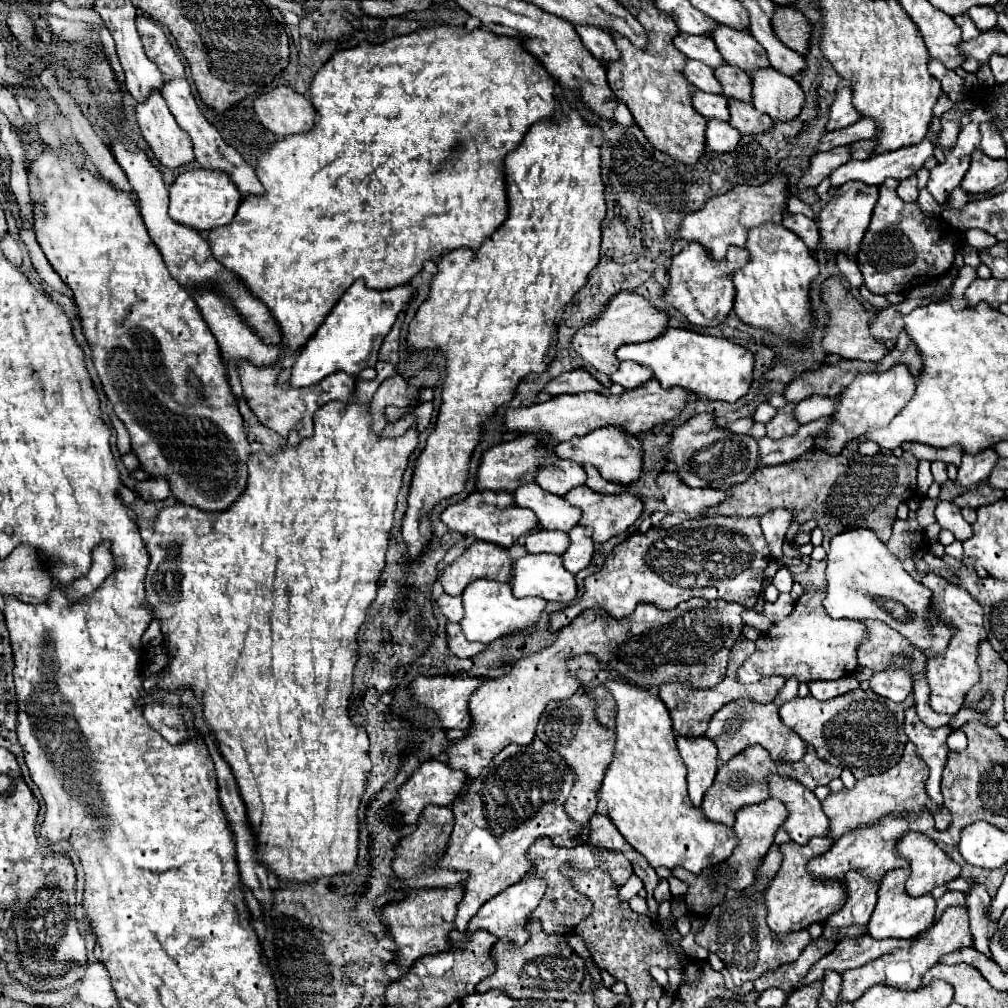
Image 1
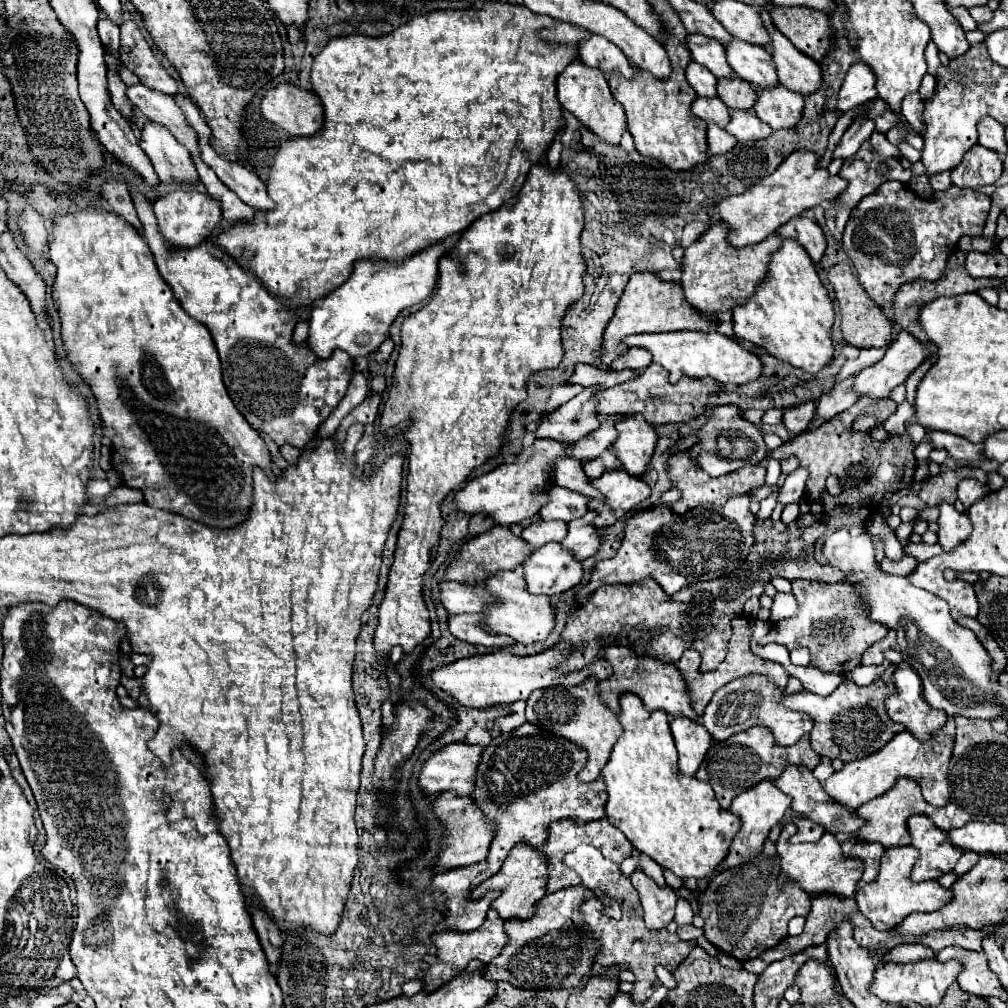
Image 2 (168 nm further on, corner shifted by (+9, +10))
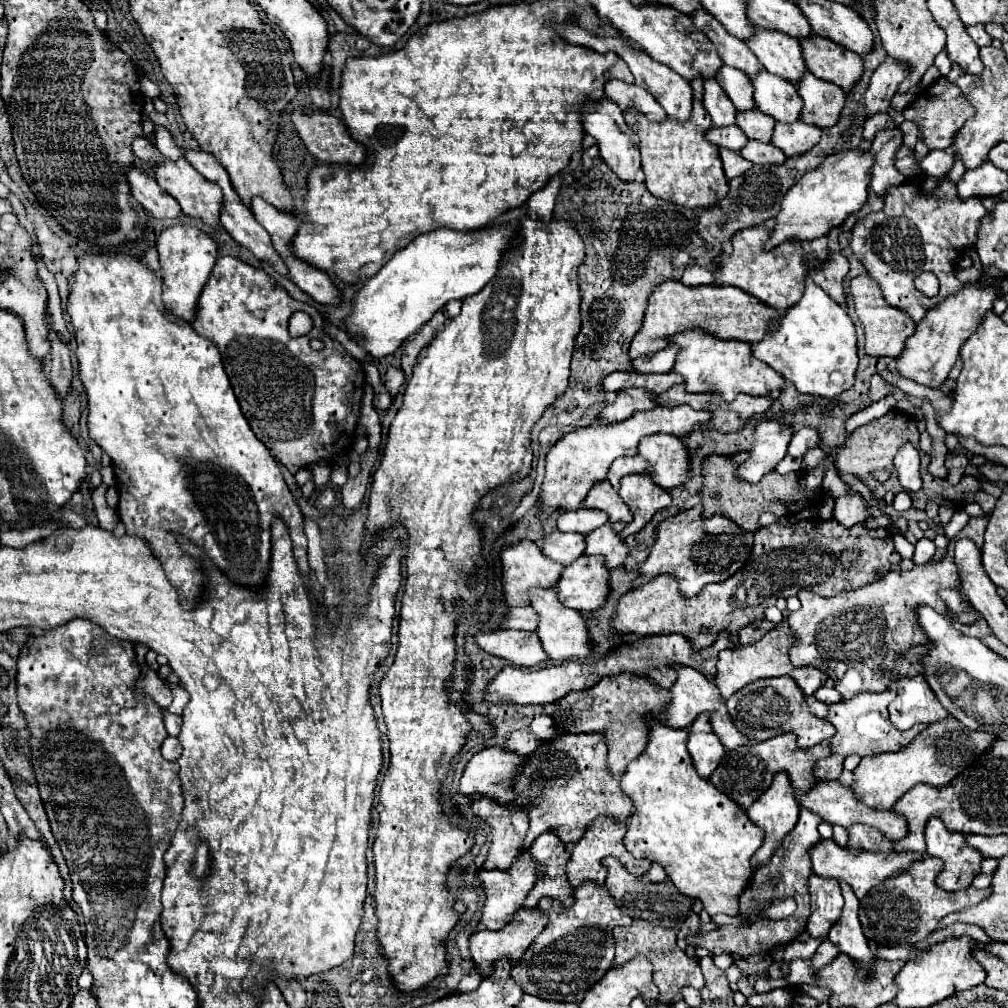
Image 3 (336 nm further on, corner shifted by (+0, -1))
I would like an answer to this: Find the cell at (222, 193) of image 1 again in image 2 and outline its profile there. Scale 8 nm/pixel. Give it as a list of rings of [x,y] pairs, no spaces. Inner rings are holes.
[[[172,191],[154,203],[154,215],[158,221],[158,231],[166,245],[172,249],[190,249],[200,245],[212,229],[222,221],[220,207],[214,199],[200,191]]]

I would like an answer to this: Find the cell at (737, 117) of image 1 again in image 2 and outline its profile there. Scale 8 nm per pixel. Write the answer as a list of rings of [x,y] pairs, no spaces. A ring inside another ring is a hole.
[[[730,113],[730,115],[732,119],[726,131],[734,135],[738,141],[762,141],[772,133],[772,129],[766,123],[758,121],[754,113]]]

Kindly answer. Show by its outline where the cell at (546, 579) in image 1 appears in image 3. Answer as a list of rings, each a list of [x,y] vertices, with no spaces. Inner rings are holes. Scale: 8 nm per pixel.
[[[581,556],[569,564],[555,582],[559,602],[573,610],[597,610],[607,598],[609,570],[603,566],[603,556]]]

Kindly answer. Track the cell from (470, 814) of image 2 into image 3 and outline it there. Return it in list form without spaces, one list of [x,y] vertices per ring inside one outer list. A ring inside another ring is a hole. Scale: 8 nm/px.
[[[489,798],[473,800],[471,810],[475,816],[487,816],[485,822],[487,826],[491,826],[491,844],[483,868],[507,870],[519,856],[519,848],[527,834],[527,812],[519,806],[509,810],[507,806],[501,806]]]

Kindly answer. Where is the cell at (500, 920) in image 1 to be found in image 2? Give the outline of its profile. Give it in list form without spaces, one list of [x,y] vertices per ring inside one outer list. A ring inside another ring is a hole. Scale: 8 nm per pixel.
[[[520,841],[518,845],[514,845],[514,849],[510,851],[510,857],[504,861],[502,869],[482,881],[476,889],[476,897],[482,897],[482,893],[490,891],[490,889],[502,889],[502,895],[492,903],[492,909],[496,909],[500,913],[500,917],[510,919],[510,917],[532,917],[536,903],[546,895],[546,881],[548,881],[548,861],[544,857],[544,853],[540,849],[530,847],[528,843]]]

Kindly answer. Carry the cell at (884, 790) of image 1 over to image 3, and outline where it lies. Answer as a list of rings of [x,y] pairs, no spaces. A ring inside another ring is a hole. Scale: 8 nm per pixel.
[[[949,716],[941,722],[929,724],[919,736],[913,738],[913,742],[907,748],[899,752],[863,758],[853,772],[855,782],[851,784],[851,790],[855,798],[861,800],[865,806],[875,810],[889,810],[917,782],[929,784],[933,788],[947,786],[959,772],[963,772],[969,766],[969,762],[981,756],[995,738],[997,736],[989,732],[969,730],[967,726],[959,724],[959,720]]]

